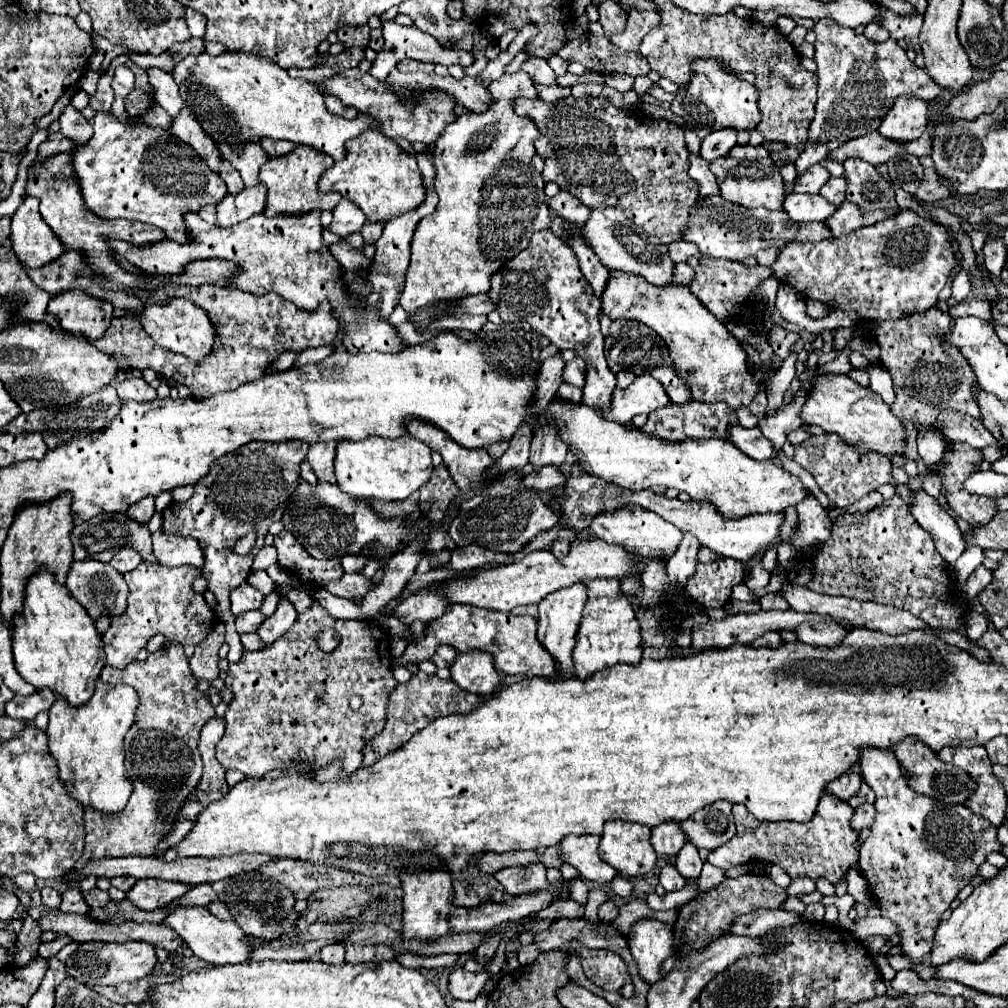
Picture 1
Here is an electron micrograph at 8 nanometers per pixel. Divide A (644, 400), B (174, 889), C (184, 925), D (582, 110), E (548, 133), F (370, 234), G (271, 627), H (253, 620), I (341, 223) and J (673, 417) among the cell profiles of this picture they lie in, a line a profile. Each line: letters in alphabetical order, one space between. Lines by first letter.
A
B
C
D E
F
G
H
I
J

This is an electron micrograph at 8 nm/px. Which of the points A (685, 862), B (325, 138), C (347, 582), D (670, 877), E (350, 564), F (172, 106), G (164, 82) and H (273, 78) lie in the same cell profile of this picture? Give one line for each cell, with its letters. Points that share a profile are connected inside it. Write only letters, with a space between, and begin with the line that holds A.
A
B H
C
D
E
F G

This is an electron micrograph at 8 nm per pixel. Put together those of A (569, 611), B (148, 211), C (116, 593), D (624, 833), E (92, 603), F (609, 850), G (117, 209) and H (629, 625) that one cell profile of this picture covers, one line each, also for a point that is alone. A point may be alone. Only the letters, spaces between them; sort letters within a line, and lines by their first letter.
A
B G
C E
D F
H

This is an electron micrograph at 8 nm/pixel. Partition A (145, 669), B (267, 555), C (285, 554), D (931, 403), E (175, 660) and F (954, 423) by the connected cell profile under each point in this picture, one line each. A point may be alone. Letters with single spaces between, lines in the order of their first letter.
A E
B
C
D
F

